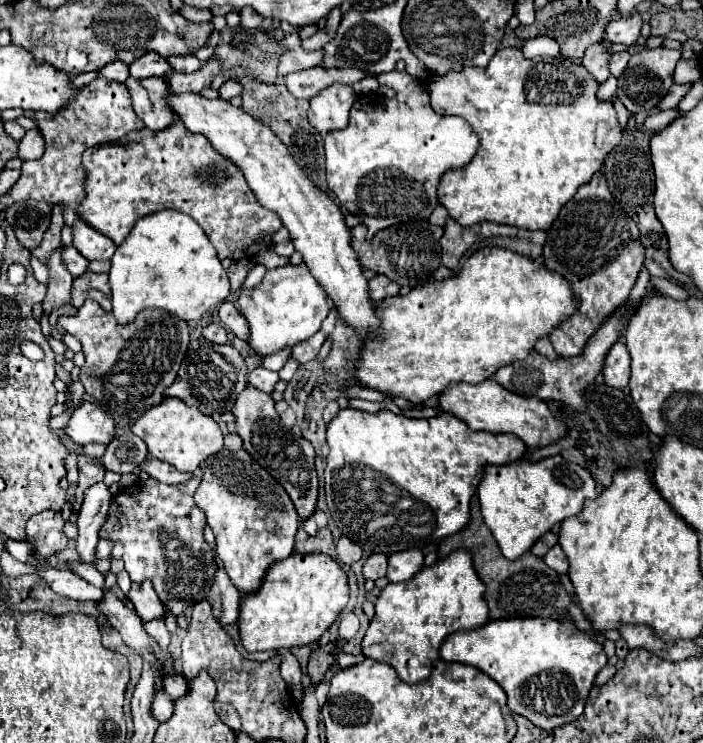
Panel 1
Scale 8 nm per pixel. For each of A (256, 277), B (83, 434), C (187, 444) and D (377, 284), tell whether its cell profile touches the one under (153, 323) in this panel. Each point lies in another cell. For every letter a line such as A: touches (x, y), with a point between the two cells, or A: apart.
A: apart
B: touches (104, 410)
C: touches (150, 408)
D: apart

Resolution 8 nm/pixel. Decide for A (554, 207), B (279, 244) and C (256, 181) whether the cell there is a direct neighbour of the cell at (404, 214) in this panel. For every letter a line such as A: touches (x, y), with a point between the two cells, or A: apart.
A: touches (467, 124)
B: apart
C: touches (338, 202)

